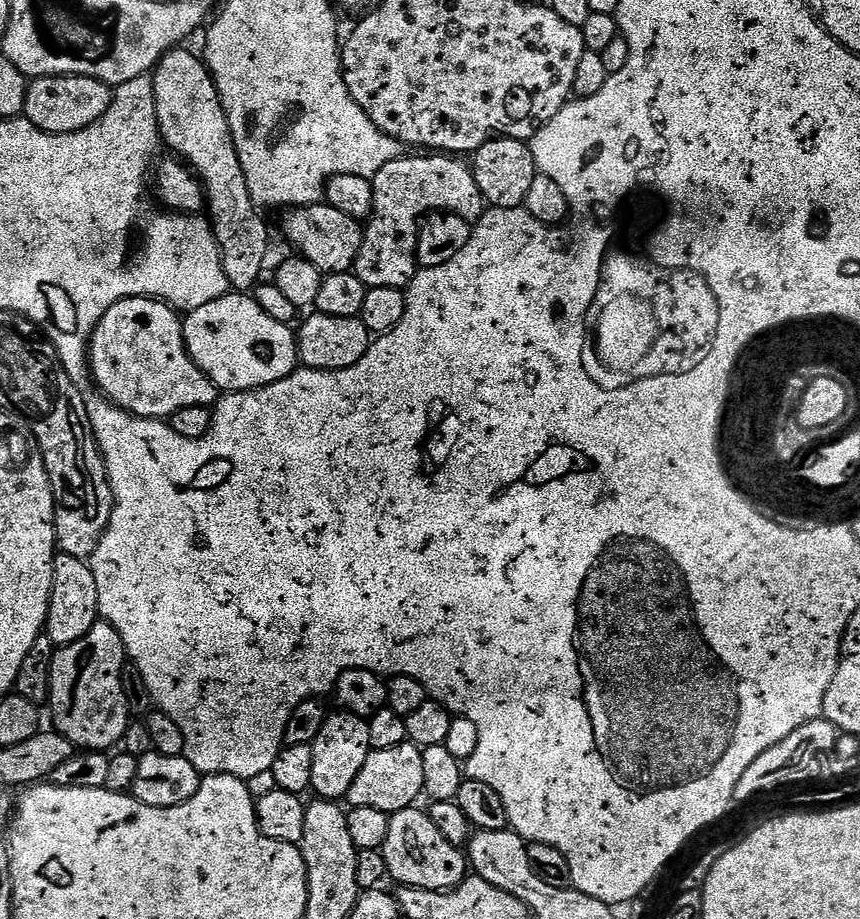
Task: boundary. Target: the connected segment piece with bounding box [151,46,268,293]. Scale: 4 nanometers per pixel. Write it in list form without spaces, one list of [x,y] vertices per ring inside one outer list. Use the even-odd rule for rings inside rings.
[[[184,46],[173,48],[151,73],[160,139],[172,151],[169,153],[187,164],[203,184],[206,212],[217,238],[221,264],[230,289],[247,293],[255,289],[263,277],[260,275],[268,260],[268,224],[259,216],[258,205],[252,201],[246,186],[246,174],[242,174],[236,140],[230,134],[230,122],[212,73],[201,57],[199,60],[186,49]]]

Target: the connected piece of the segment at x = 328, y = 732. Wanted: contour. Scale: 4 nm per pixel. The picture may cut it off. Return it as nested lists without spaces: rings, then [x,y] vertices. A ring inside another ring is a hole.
[[[343,710],[333,711],[326,718],[322,730],[318,730],[318,738],[312,743],[314,767],[310,778],[311,791],[319,799],[343,801],[348,795],[354,778],[358,778],[358,770],[366,766],[366,758],[373,752],[370,744],[369,721],[362,716],[355,716]]]

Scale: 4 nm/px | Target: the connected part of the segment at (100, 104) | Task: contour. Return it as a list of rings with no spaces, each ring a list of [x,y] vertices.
[[[37,76],[29,83],[23,115],[38,130],[50,134],[70,134],[90,127],[107,114],[114,92],[98,78],[89,76]]]

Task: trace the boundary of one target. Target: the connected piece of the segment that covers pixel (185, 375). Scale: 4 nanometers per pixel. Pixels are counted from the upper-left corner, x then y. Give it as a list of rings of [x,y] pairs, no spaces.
[[[128,296],[125,300],[120,300],[114,306],[110,306],[110,310],[106,310],[106,314],[98,322],[96,329],[92,331],[92,339],[90,341],[90,367],[92,369],[92,379],[95,387],[103,395],[107,396],[113,404],[117,404],[122,410],[142,417],[143,420],[167,421],[178,410],[186,410],[186,406],[212,408],[222,395],[220,389],[216,387],[215,382],[195,364],[191,354],[188,353],[188,347],[184,341],[184,325],[182,323],[181,313],[171,305],[164,303],[164,301],[154,300],[150,296]]]

